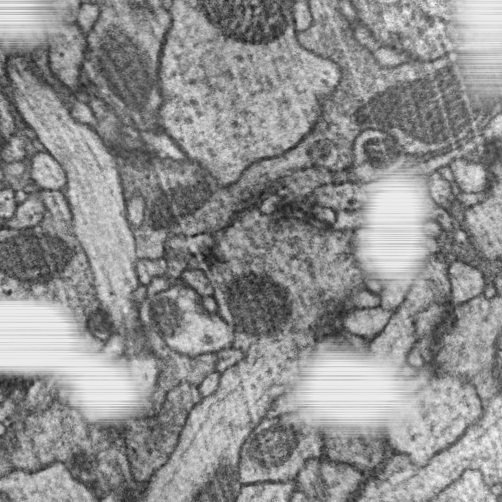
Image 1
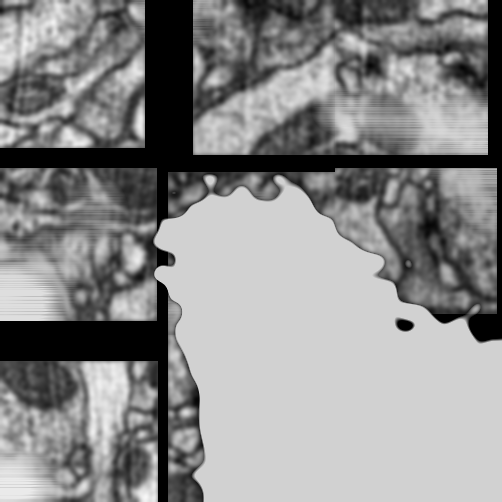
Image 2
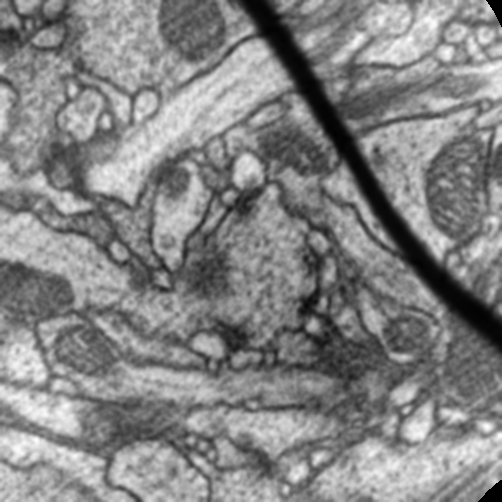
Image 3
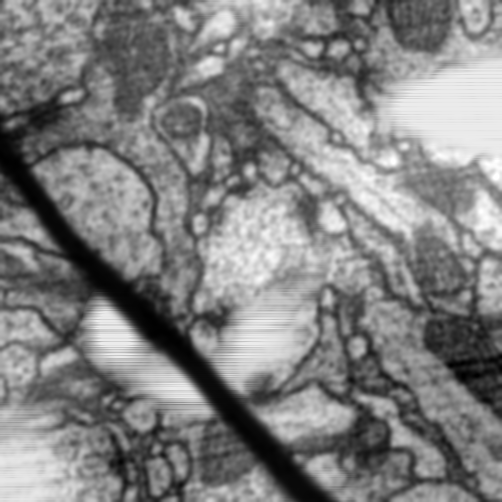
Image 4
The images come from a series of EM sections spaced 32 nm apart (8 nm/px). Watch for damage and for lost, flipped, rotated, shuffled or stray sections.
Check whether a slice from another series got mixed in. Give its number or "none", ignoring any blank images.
none

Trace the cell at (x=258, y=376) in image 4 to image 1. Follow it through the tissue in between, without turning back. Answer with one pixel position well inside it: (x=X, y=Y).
(x=180, y=320)

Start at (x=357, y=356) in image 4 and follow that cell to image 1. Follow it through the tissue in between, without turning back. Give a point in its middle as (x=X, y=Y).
(x=210, y=383)

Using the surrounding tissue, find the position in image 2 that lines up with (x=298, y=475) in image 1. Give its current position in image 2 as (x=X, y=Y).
(x=37, y=127)

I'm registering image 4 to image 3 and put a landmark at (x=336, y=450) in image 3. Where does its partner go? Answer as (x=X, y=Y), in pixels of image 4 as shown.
(x=296, y=46)

